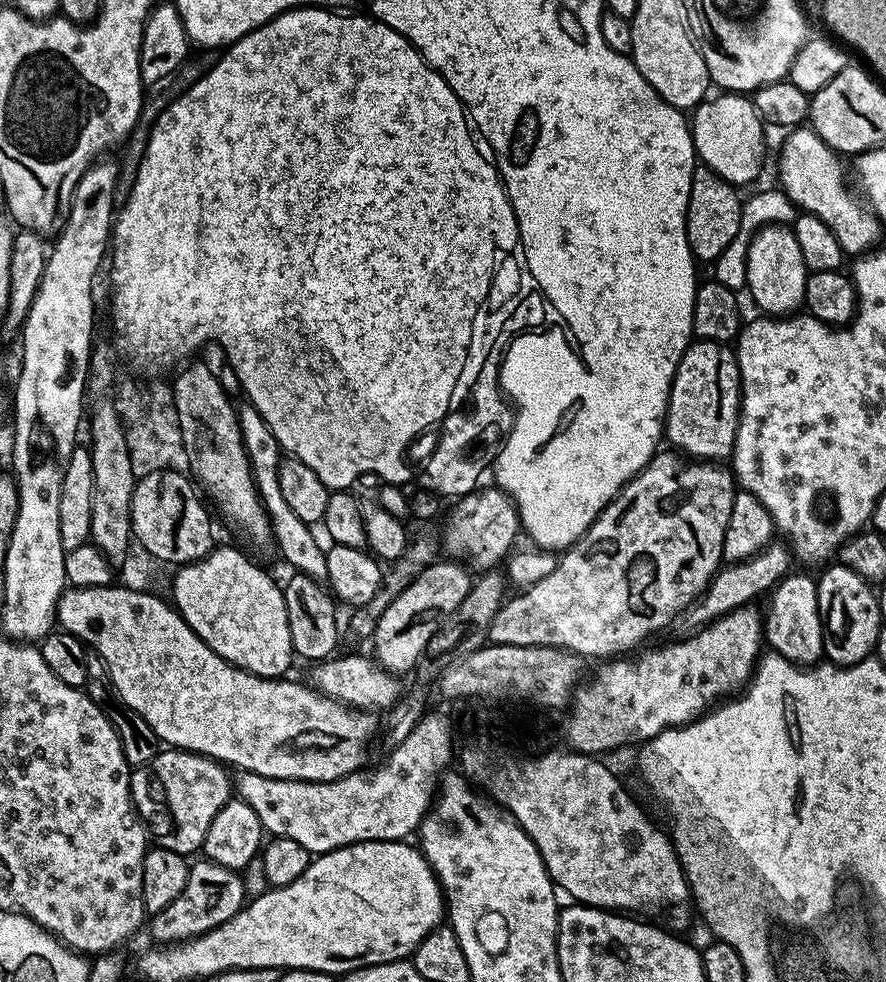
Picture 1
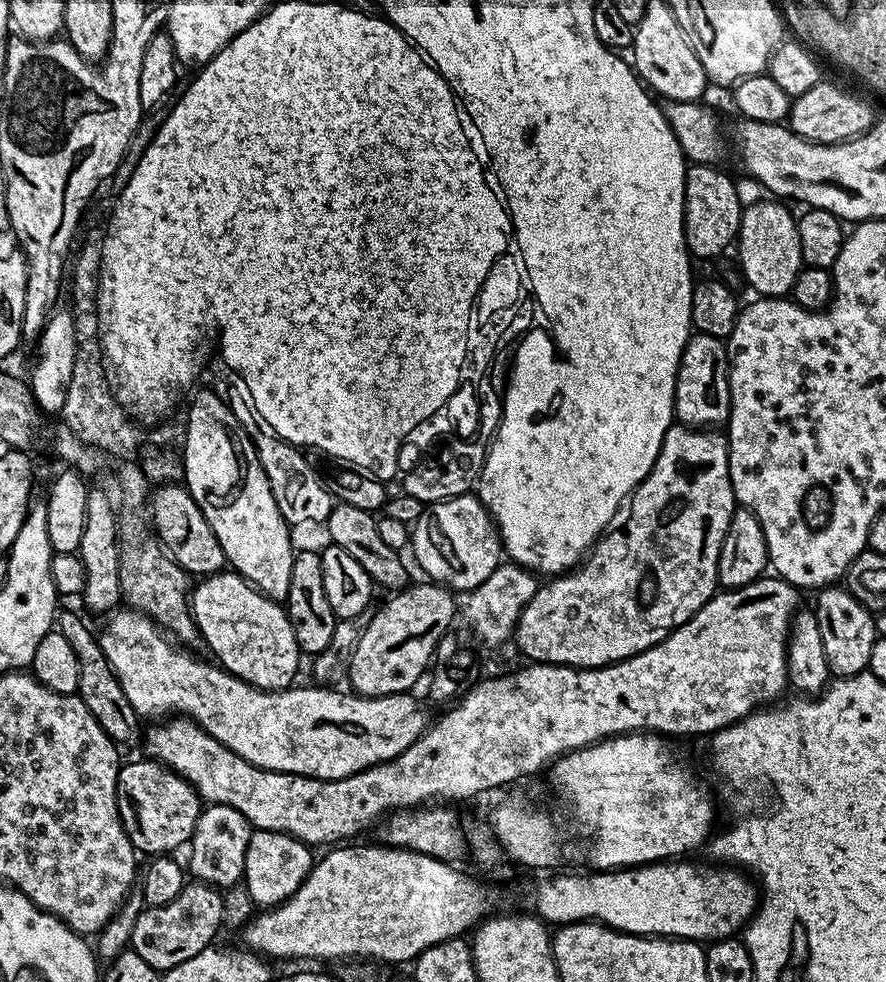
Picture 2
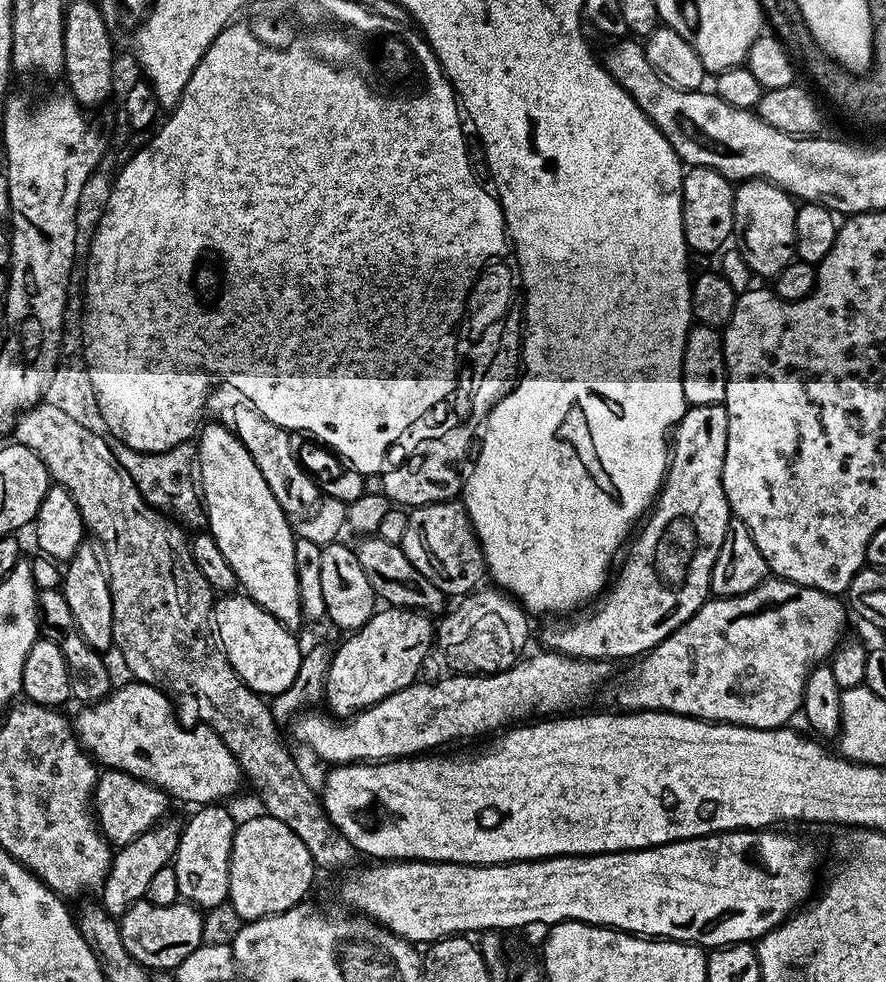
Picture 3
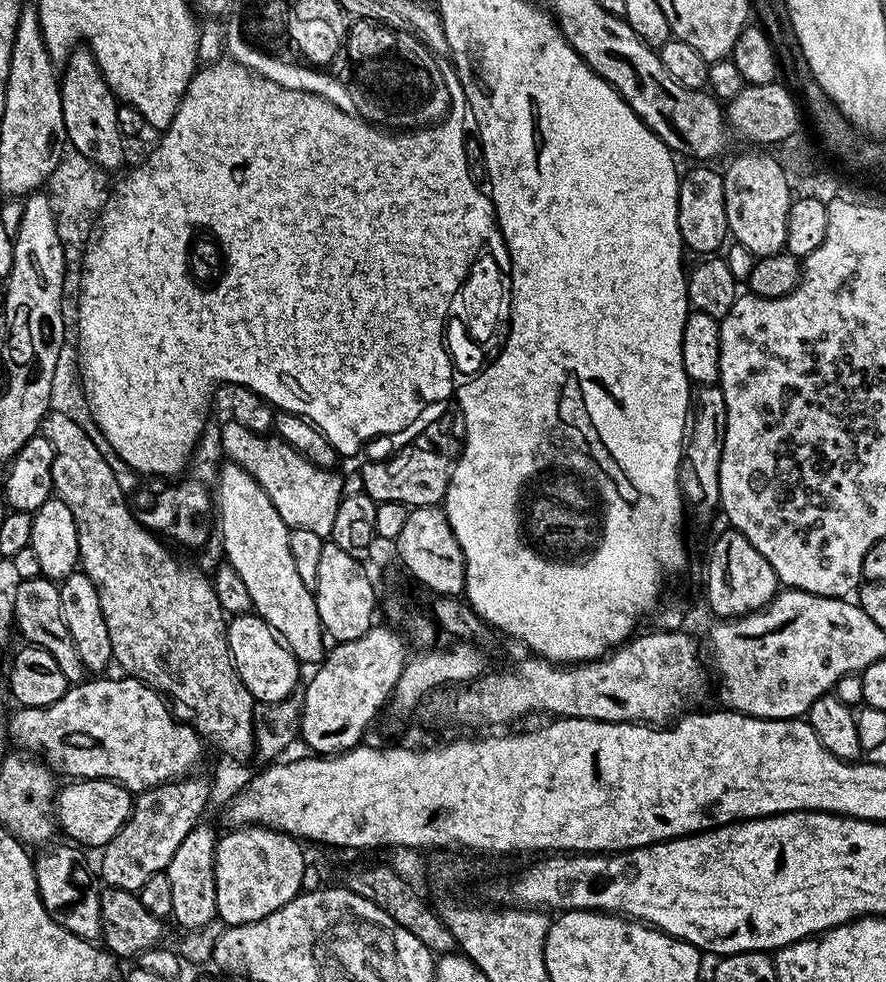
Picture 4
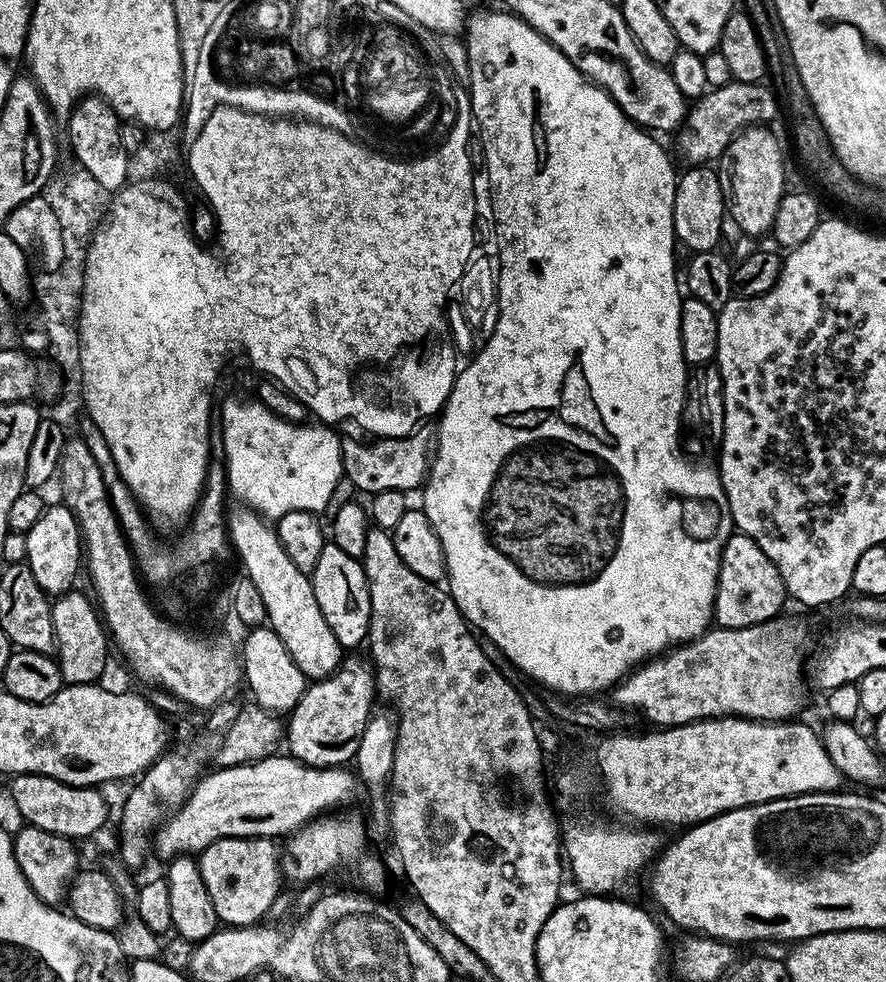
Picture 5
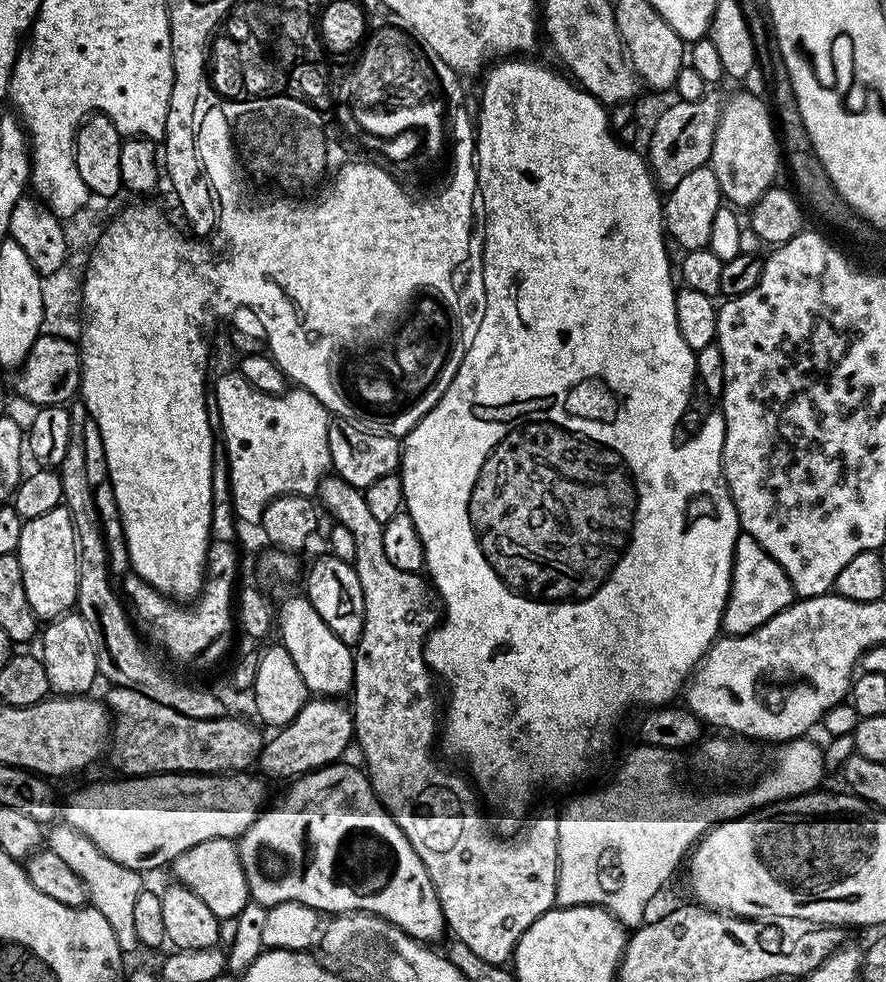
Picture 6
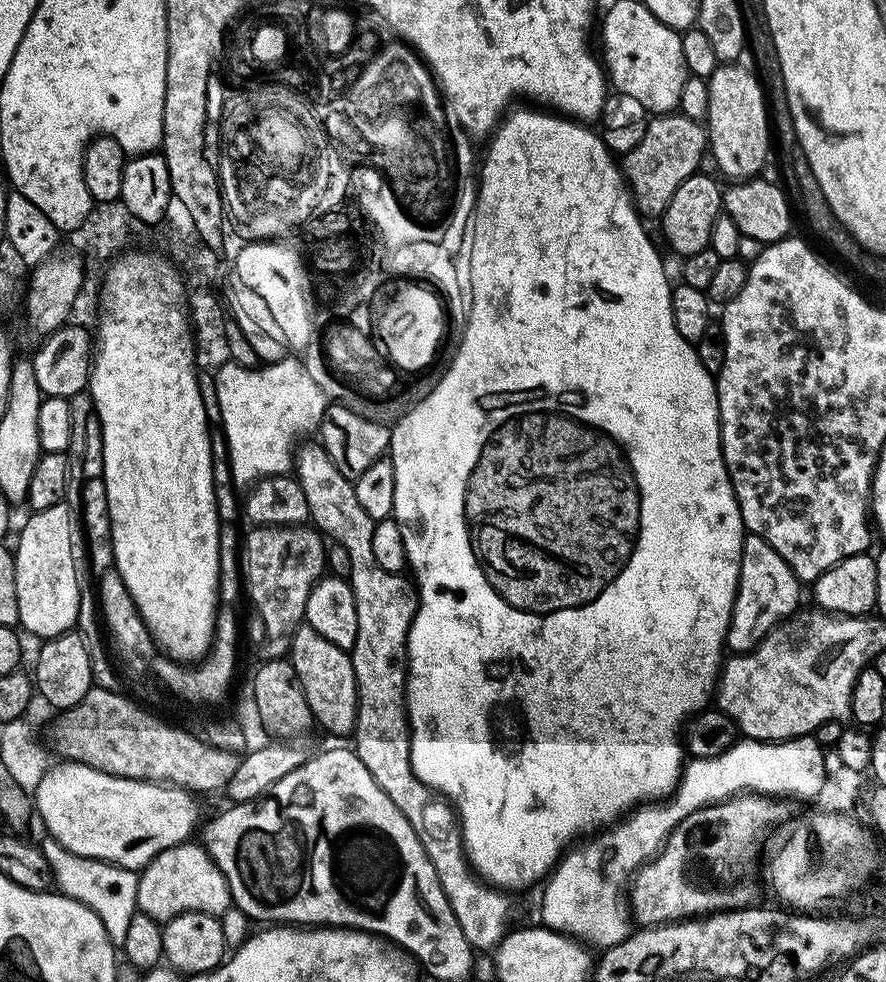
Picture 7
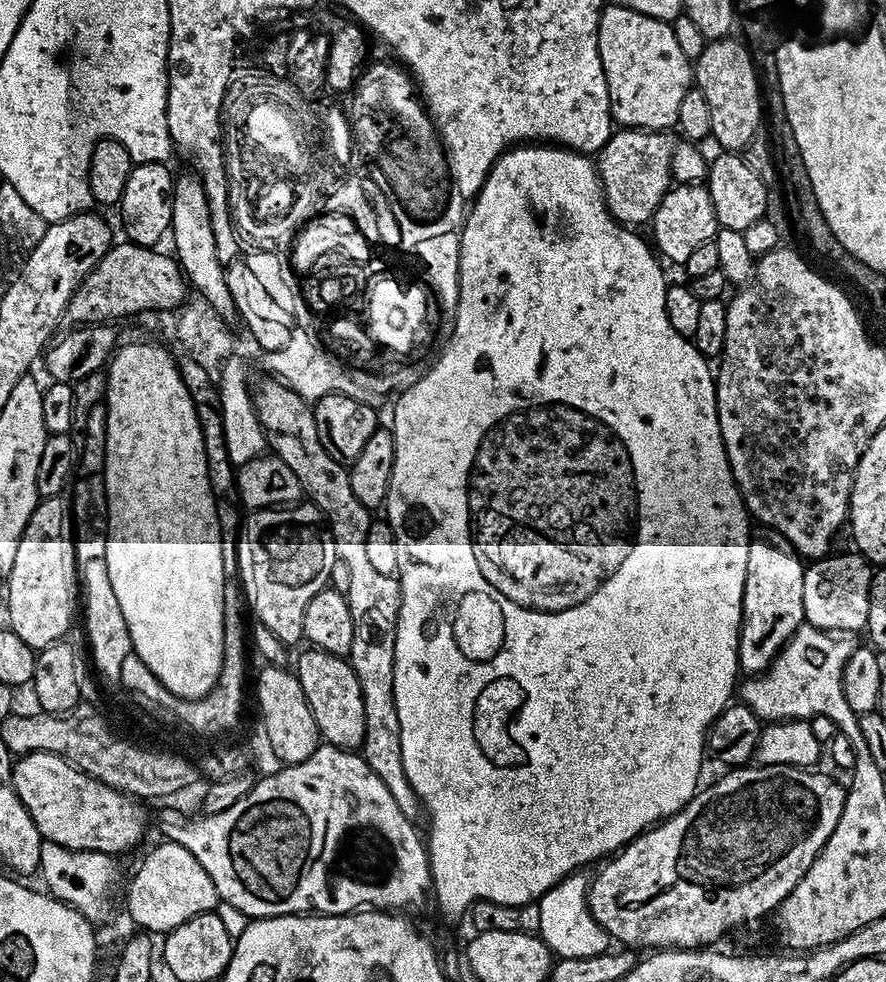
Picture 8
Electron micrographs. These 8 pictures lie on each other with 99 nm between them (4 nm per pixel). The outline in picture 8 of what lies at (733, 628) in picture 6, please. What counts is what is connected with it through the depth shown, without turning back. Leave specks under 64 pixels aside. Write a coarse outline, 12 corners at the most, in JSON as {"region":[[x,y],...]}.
{"region":[[757,527],[746,554],[740,672],[755,678],[805,623],[805,561]]}

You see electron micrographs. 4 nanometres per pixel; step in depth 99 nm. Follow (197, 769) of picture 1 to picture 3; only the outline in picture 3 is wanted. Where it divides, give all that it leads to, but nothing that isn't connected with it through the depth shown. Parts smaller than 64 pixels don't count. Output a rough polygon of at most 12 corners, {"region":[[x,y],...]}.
{"region":[[110,768],[92,793],[94,819],[113,846],[169,815],[170,797]]}

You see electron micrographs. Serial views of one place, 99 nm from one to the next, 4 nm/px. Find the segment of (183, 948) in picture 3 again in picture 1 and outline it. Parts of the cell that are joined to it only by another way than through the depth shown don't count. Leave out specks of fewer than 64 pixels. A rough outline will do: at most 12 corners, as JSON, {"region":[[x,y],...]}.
{"region":[[200,858],[155,913],[157,945],[193,940],[246,903],[241,873]]}

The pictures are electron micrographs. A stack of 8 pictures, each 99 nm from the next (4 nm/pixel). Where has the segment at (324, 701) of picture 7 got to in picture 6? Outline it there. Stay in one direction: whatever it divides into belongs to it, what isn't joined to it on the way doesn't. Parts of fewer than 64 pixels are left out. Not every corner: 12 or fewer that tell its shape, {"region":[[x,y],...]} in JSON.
{"region":[[307,595],[278,604],[279,643],[316,698],[351,693],[354,652]]}

